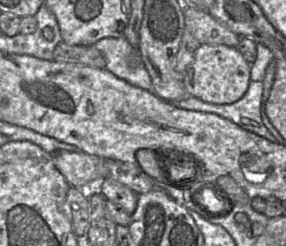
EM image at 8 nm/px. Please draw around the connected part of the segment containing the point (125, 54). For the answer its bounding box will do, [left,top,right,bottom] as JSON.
[94,37,152,90]

